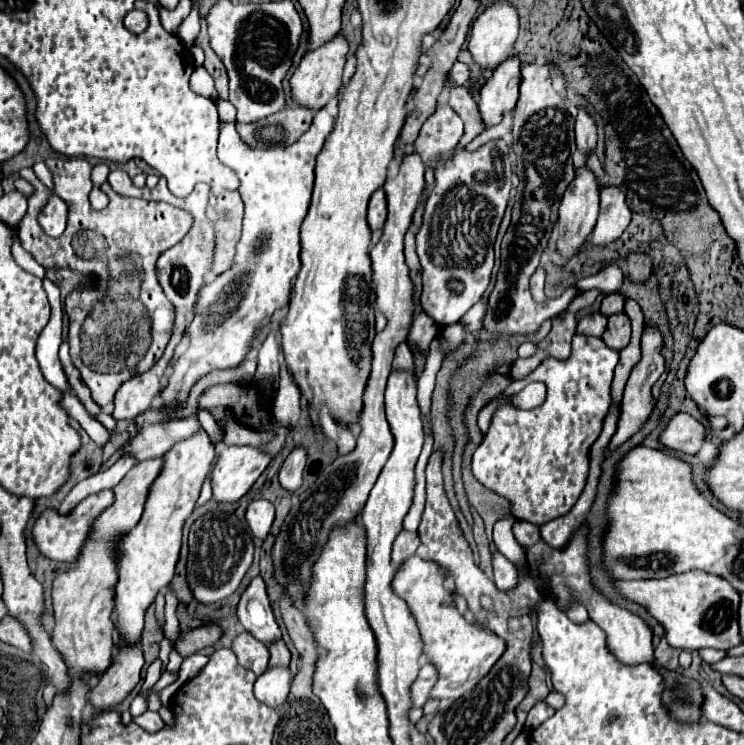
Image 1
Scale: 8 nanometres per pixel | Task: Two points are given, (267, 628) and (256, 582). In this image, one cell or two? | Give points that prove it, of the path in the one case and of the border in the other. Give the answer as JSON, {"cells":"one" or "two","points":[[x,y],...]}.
{"cells":"one","points":[[269,629],[269,615]]}

